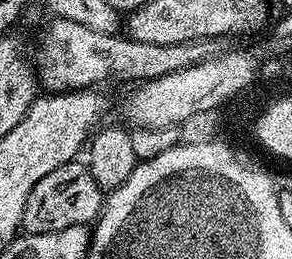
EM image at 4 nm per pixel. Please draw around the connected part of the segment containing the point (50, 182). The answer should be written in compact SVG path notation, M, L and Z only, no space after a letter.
M73 160L57 167L57 171L49 171L49 175L29 191L22 228L29 233L48 233L65 231L65 227L90 226L102 214L104 204L105 193L94 181L86 164Z

